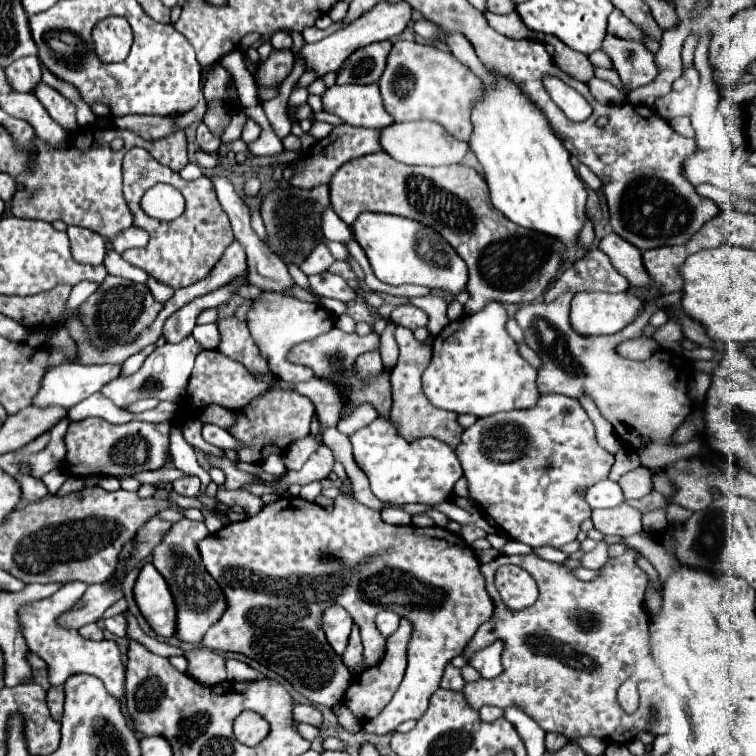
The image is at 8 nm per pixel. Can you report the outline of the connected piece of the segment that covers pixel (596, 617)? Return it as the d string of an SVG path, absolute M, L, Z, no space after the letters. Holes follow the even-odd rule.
M627 549L625 555L617 559L609 559L607 565L601 569L601 577L593 581L581 581L573 575L573 571L561 563L543 561L537 555L499 555L487 565L481 565L481 573L485 577L487 593L493 599L495 613L493 619L483 623L473 639L469 641L467 649L463 651L465 657L471 655L471 651L483 649L495 641L503 641L503 673L497 677L497 703L469 703L473 709L481 709L483 705L497 705L501 709L515 705L523 709L531 719L535 719L545 731L555 731L565 735L567 739L573 737L597 737L597 739L609 739L611 743L623 743L633 741L637 731L647 729L655 735L669 733L673 723L677 719L683 719L683 731L687 729L683 711L683 705L679 703L679 697L663 683L663 681L643 681L639 683L639 709L635 713L625 713L623 707L617 701L617 689L619 685L633 673L637 655L647 647L649 641L649 613L645 609L645 587L647 587L647 575L637 567L635 563L635 549ZM513 563L529 571L529 575L537 581L537 587L541 589L539 599L533 607L527 607L525 611L507 611L503 601L499 599L499 593L493 585L495 571L505 565ZM651 707L657 709L657 715L653 715Z

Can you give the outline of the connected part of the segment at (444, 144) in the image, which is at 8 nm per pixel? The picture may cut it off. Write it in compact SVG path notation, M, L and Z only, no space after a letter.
M409 121L409 123L391 123L379 131L379 143L387 155L405 163L405 165L453 165L461 163L469 145L447 135L437 123L431 121Z

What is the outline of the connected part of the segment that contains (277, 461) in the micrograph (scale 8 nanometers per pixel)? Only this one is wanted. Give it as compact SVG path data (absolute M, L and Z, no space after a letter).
M269 455L269 459L265 459L261 467L263 467L263 471L267 471L271 475L281 475L285 471L281 455Z

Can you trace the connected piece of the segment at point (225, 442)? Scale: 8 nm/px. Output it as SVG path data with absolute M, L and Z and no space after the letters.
M203 425L203 439L219 449L233 449L239 451L243 447L243 443L239 439L235 439L229 431L217 427L217 425Z

